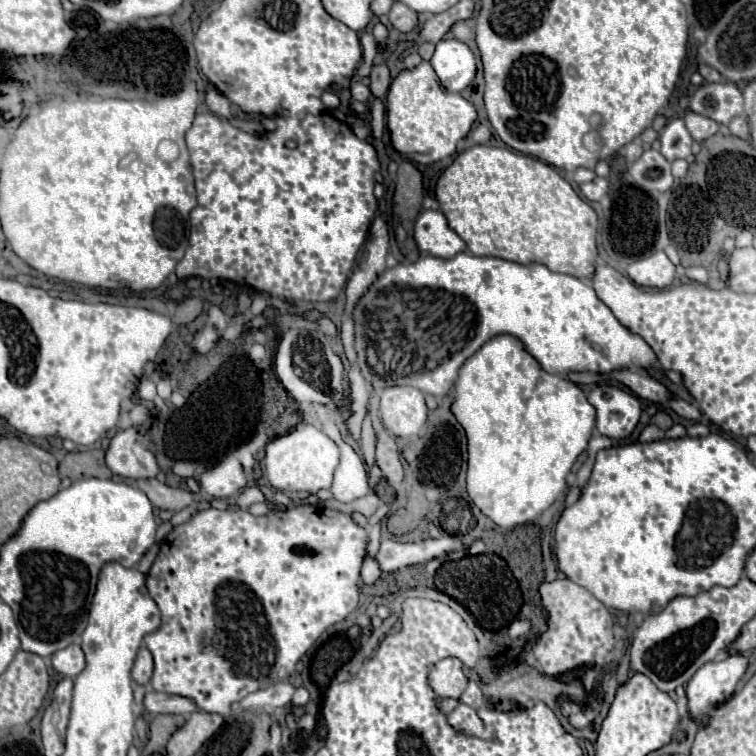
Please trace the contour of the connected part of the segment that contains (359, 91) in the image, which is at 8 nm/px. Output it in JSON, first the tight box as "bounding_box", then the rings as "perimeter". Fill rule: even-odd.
{"bounding_box":[351,83,371,103],"perimeter":[[[353,83],[351,85],[351,99],[367,103],[371,99],[371,89],[367,85],[363,85],[363,83]]]}

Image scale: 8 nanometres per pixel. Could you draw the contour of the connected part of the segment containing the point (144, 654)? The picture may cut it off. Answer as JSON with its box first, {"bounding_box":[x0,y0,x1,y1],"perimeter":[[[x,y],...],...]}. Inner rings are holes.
{"bounding_box":[131,645,153,685],"perimeter":[[[141,645],[139,653],[137,653],[137,659],[135,659],[135,665],[133,665],[133,671],[131,671],[131,677],[139,685],[147,685],[149,679],[151,679],[151,673],[153,673],[153,657],[147,651],[147,647]]]}

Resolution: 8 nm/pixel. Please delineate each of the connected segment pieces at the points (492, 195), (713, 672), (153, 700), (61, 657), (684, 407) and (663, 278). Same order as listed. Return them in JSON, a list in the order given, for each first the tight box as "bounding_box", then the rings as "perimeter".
[{"bounding_box":[435,145,597,281],"perimeter":[[[473,145],[459,153],[443,171],[435,195],[449,227],[467,243],[473,255],[501,257],[515,263],[543,263],[557,273],[567,273],[583,281],[593,279],[597,259],[597,213],[551,165],[509,149]]]},{"bounding_box":[687,653,749,717],"perimeter":[[[733,653],[721,661],[705,663],[687,685],[689,717],[701,717],[715,703],[727,701],[749,667],[747,653]]]},{"bounding_box":[143,691,197,715],"perimeter":[[[155,691],[145,693],[143,709],[149,715],[159,715],[159,713],[179,713],[179,715],[183,715],[183,713],[197,711],[197,707],[191,699],[167,695],[167,693],[155,693]]]},{"bounding_box":[51,645,85,677],"perimeter":[[[69,645],[53,653],[51,661],[53,661],[53,667],[67,677],[77,677],[85,669],[85,655],[79,645]]]},{"bounding_box":[669,399,701,421],"perimeter":[[[669,399],[669,407],[683,419],[689,419],[689,421],[699,421],[701,419],[701,411],[695,405],[691,405],[683,399]]]},{"bounding_box":[627,251,675,289],"perimeter":[[[657,251],[651,257],[639,259],[627,267],[627,275],[641,287],[663,289],[671,285],[675,277],[675,265],[669,261],[665,251]]]}]

